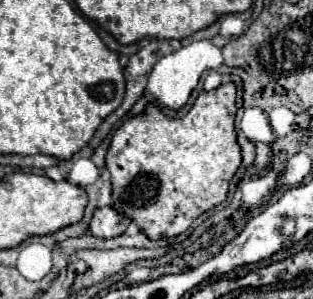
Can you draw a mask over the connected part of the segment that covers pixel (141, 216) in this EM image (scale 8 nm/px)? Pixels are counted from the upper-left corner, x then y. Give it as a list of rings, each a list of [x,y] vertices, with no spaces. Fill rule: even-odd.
[[[223,84],[211,92],[201,92],[191,110],[181,118],[169,118],[157,104],[147,104],[139,116],[125,120],[113,134],[105,156],[111,174],[111,208],[129,216],[149,240],[173,238],[185,232],[195,218],[215,208],[227,198],[227,188],[241,164],[241,148],[235,136],[235,84]]]

